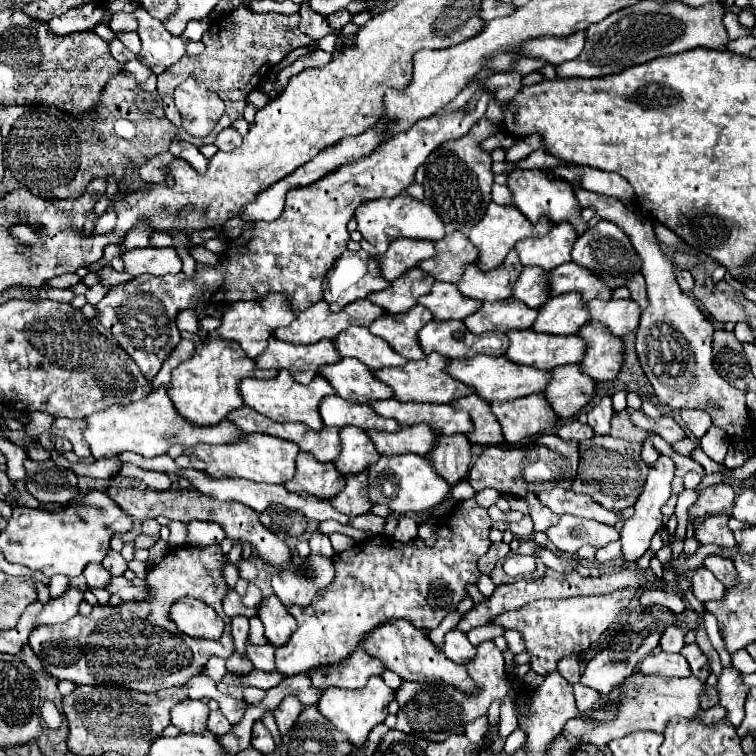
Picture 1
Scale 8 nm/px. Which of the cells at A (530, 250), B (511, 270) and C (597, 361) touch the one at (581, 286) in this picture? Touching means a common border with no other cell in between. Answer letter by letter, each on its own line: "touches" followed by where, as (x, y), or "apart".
A: touches (560, 264)
B: apart
C: apart

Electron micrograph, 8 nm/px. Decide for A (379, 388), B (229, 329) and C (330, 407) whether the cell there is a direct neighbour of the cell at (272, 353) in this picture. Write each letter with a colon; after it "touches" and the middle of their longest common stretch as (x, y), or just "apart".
A: touches (327, 363)
B: touches (263, 348)
C: apart

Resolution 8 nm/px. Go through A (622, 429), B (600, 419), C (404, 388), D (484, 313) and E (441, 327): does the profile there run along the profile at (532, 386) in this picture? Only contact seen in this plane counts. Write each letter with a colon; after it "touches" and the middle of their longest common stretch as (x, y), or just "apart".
A: apart
B: apart
C: touches (455, 378)
D: apart
E: touches (476, 354)

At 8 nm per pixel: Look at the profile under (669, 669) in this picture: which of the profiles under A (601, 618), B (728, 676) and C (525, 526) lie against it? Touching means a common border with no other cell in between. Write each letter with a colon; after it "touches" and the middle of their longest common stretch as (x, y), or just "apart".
A: apart
B: apart
C: apart

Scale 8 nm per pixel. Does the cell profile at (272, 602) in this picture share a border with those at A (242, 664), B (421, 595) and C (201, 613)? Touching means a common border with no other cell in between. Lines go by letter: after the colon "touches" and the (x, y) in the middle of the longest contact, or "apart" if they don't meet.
A: apart
B: touches (295, 628)
C: apart

